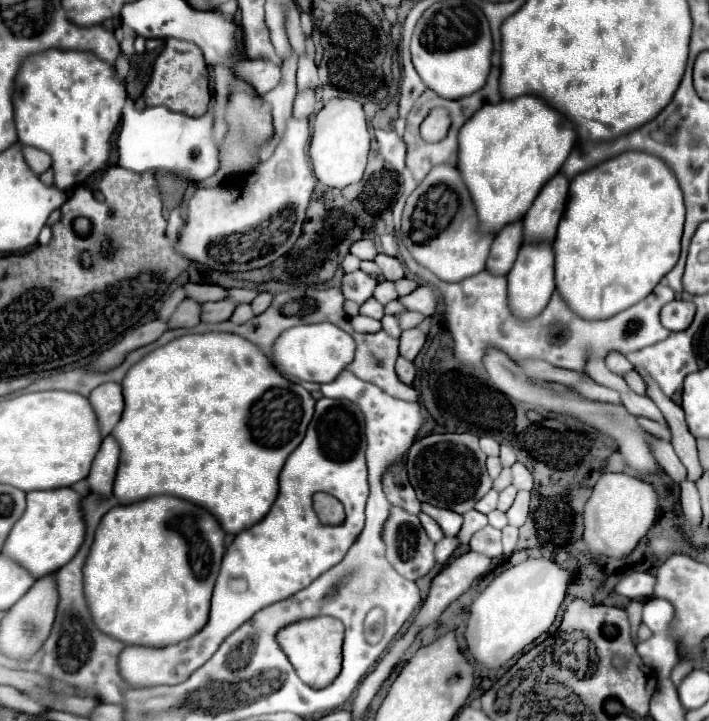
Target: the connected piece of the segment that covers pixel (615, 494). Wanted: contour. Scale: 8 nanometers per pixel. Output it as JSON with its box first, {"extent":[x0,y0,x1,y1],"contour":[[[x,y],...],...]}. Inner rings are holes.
{"extent":[584,474,658,558],"contour":[[[602,474],[584,508],[584,542],[592,554],[610,558],[628,556],[654,526],[658,516],[658,496],[652,484],[630,474]]]}

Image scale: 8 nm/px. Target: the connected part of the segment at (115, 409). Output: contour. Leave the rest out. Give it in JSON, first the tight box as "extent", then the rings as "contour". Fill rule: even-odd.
{"extent":[88,382,124,436],"contour":[[[106,382],[106,384],[98,386],[96,390],[92,390],[92,394],[88,398],[98,416],[102,436],[108,436],[124,412],[122,386],[118,382]]]}

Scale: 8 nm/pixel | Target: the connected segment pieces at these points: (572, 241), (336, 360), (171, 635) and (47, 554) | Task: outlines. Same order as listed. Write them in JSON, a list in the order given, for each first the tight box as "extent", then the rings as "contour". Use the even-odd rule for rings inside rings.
[{"extent":[554,152,682,320],"contour":[[[622,152],[578,174],[570,182],[568,206],[554,240],[556,290],[562,292],[566,304],[586,320],[604,320],[638,304],[678,262],[682,226],[682,188],[674,172],[658,156],[648,152]]]},{"extent":[274,322,356,382],"contour":[[[330,322],[320,324],[306,324],[306,326],[294,326],[278,338],[278,344],[274,344],[274,366],[278,372],[288,372],[300,380],[306,382],[332,382],[340,376],[340,372],[354,360],[356,342],[354,338]]]},{"extent":[84,496,224,648],"contour":[[[154,496],[138,504],[112,508],[102,518],[84,564],[84,594],[98,628],[126,644],[154,648],[178,644],[194,636],[208,620],[212,588],[224,556],[224,536],[218,520],[196,504],[192,526],[192,504],[176,496]]]},{"extent":[2,488,86,578],"contour":[[[58,488],[30,492],[26,500],[28,506],[22,518],[14,524],[10,536],[6,538],[2,552],[6,552],[6,556],[10,556],[12,560],[18,560],[18,564],[30,570],[36,578],[40,578],[60,570],[80,550],[86,536],[82,498],[72,488]]]}]

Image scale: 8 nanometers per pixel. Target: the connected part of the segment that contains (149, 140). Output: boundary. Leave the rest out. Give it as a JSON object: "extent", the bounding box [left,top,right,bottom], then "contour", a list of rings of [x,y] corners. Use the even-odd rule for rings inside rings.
{"extent":[116,94,219,182],"contour":[[[126,94],[120,130],[118,130],[118,138],[116,138],[118,164],[132,172],[172,170],[194,182],[202,182],[202,180],[214,176],[219,167],[218,147],[214,144],[213,138],[214,105],[215,98],[212,97],[204,116],[190,118],[186,114],[172,112],[164,106],[138,110],[134,106],[134,100]],[[194,150],[198,150],[196,158],[192,156]]]}

